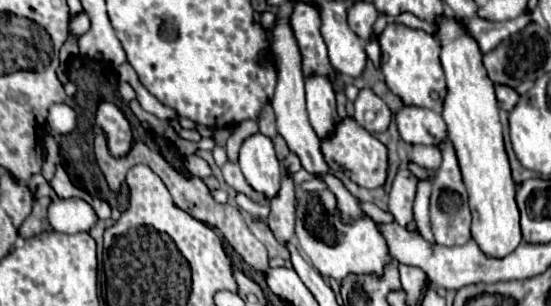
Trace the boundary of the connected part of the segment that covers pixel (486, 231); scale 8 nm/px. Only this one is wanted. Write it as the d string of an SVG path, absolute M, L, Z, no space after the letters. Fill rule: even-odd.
M452 16L438 18L438 42L442 46L440 60L444 66L448 96L444 100L444 122L448 124L450 142L456 150L464 184L472 208L472 238L480 250L490 258L504 258L512 254L522 242L520 210L516 204L516 184L512 180L508 154L504 148L502 124L498 118L498 102L494 84L482 66L482 54L472 36Z

